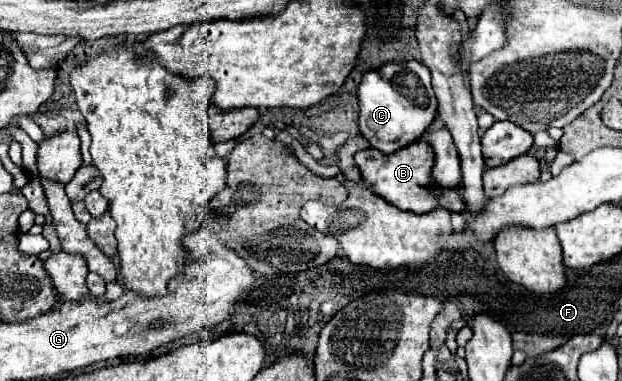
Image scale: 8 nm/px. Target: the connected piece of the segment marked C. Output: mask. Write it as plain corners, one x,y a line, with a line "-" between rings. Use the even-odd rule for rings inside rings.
387,62
377,70
365,72
359,90
359,130
361,136
385,154
415,142
437,114
437,98
431,88
429,70
415,62

